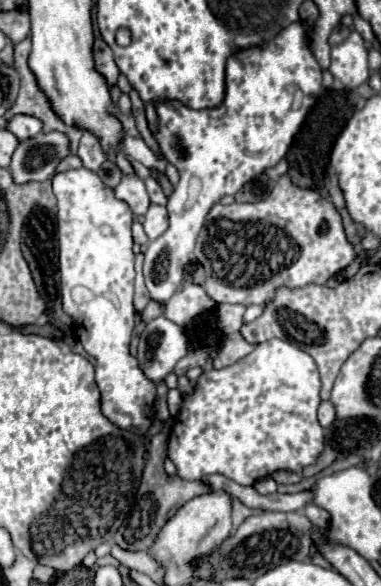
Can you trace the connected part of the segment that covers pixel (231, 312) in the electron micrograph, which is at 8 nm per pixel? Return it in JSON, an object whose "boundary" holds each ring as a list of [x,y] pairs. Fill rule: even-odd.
{"boundary":[[[218,304],[216,312],[214,312],[216,314],[216,326],[224,334],[236,332],[242,326],[244,312],[246,312],[246,306],[240,306],[240,304]]]}

